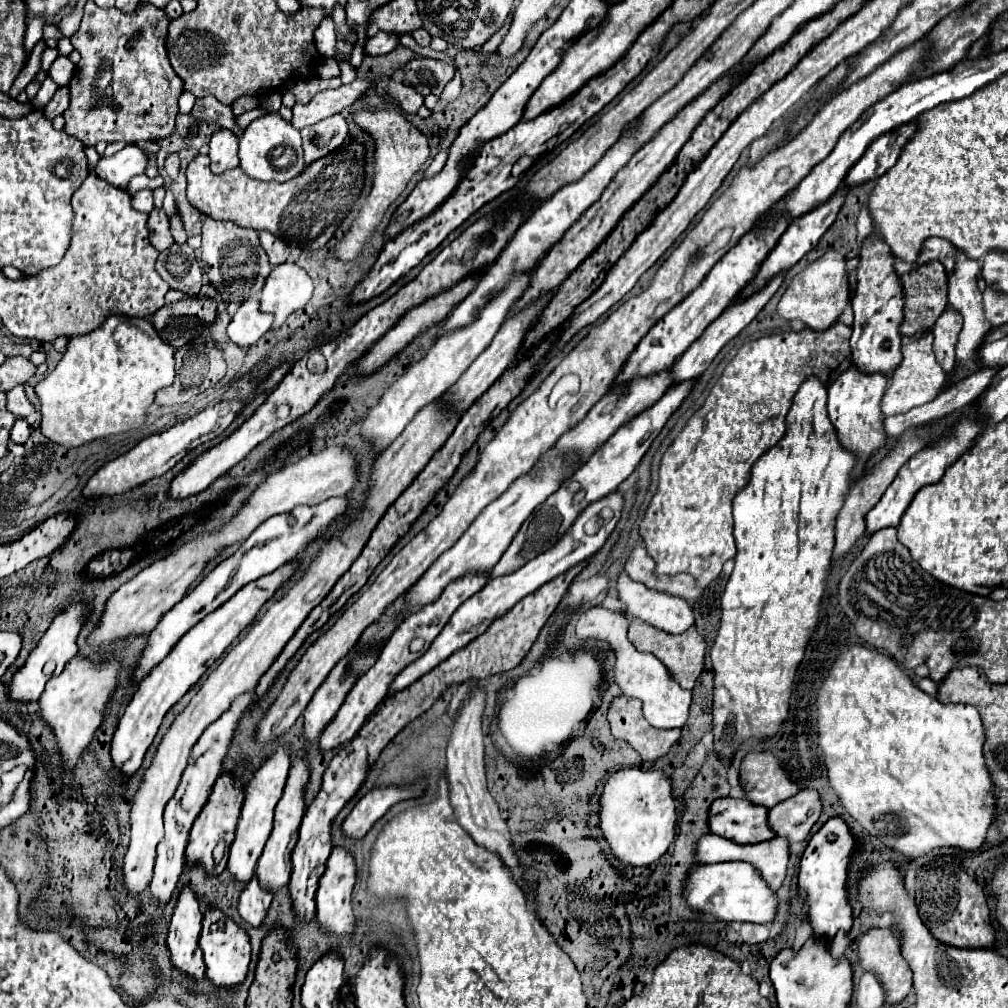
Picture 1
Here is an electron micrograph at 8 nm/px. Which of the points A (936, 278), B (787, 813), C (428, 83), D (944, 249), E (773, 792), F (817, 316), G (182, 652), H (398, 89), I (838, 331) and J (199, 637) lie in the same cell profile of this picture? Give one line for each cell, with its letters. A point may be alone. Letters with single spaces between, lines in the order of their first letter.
A
B
C
D
E
F
G J
H
I

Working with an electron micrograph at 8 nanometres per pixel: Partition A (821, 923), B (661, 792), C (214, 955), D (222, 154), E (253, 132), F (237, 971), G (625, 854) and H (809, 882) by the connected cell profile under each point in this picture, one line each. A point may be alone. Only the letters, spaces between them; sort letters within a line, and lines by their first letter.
A H
B G
C F
D
E

